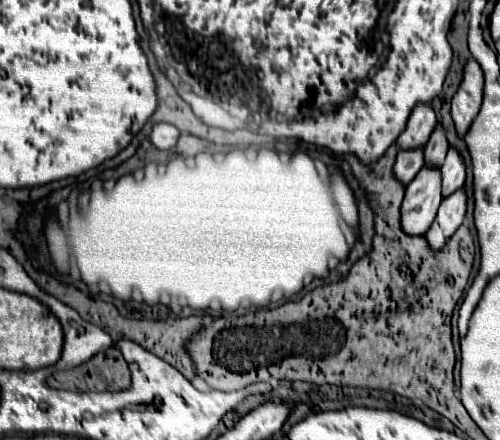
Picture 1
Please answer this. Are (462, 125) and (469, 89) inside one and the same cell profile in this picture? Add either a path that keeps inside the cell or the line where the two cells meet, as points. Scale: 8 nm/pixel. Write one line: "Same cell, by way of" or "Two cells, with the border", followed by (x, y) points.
Same cell, by way of (465, 123), (476, 96)

